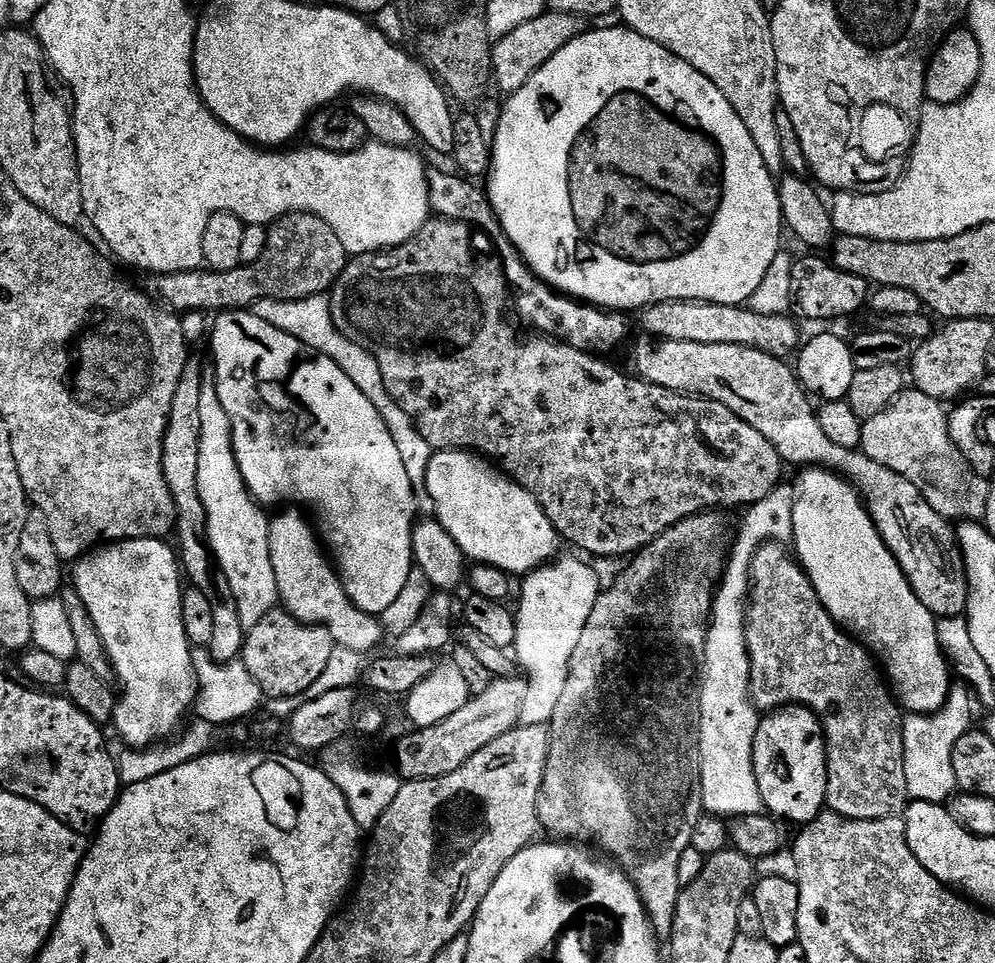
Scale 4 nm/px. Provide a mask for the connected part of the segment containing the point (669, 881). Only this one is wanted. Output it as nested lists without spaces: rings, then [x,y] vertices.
[[[713,510],[710,512],[701,512],[699,516],[692,516],[689,519],[675,524],[670,530],[663,532],[659,538],[652,544],[647,544],[645,548],[641,548],[627,561],[628,569],[613,582],[612,585],[607,585],[606,590],[601,591],[600,596],[596,600],[594,610],[590,612],[590,618],[586,622],[586,626],[582,630],[582,638],[578,640],[578,650],[574,650],[574,654],[570,660],[568,667],[568,677],[566,678],[566,690],[562,690],[562,699],[558,702],[558,710],[554,710],[550,721],[550,731],[552,733],[552,741],[550,742],[550,754],[546,762],[546,774],[542,778],[542,790],[538,794],[538,818],[540,819],[541,829],[546,833],[549,832],[549,837],[555,838],[560,842],[585,842],[584,840],[593,840],[596,844],[605,844],[612,851],[611,859],[623,870],[632,880],[633,886],[638,890],[638,894],[642,898],[644,908],[648,912],[648,916],[652,920],[652,928],[656,931],[657,937],[668,938],[672,935],[672,927],[674,926],[674,914],[678,906],[678,898],[682,891],[682,885],[678,878],[678,862],[682,862],[682,854],[689,852],[692,846],[692,835],[694,834],[694,826],[698,822],[698,818],[704,812],[704,799],[702,798],[702,778],[700,777],[700,686],[698,683],[698,673],[702,668],[704,659],[704,647],[706,646],[706,638],[708,637],[708,625],[712,623],[712,601],[716,594],[716,589],[720,583],[722,573],[726,567],[726,557],[730,552],[730,534],[728,538],[728,524],[723,520],[719,511]]]

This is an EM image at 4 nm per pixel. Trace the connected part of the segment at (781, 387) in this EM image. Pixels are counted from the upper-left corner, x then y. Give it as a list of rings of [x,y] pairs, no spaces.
[[[662,340],[659,343],[648,342],[652,344],[640,344],[636,348],[636,369],[635,375],[639,379],[644,380],[647,384],[654,386],[662,386],[666,390],[674,390],[675,392],[683,392],[685,396],[698,396],[705,400],[713,400],[722,406],[726,406],[734,414],[738,414],[738,418],[742,418],[750,426],[754,426],[754,430],[758,430],[758,434],[762,434],[762,438],[766,438],[766,442],[770,442],[770,446],[774,446],[774,450],[778,450],[781,461],[785,465],[788,464],[804,464],[800,466],[811,466],[814,468],[827,468],[829,472],[835,472],[837,476],[843,476],[853,488],[860,494],[860,499],[868,506],[868,513],[872,515],[874,526],[878,530],[878,534],[882,534],[882,542],[886,542],[886,546],[890,550],[890,554],[894,554],[894,558],[898,562],[898,566],[902,566],[902,574],[906,574],[906,578],[910,582],[910,586],[914,590],[914,594],[918,594],[918,602],[922,602],[922,606],[926,606],[926,610],[930,610],[932,615],[945,620],[946,618],[954,618],[955,616],[964,616],[968,611],[968,579],[966,578],[966,570],[964,569],[964,551],[960,549],[960,544],[956,540],[956,528],[949,521],[942,518],[942,514],[938,514],[934,510],[934,506],[930,506],[924,500],[924,495],[918,490],[918,486],[914,486],[914,482],[906,482],[906,478],[902,478],[902,474],[894,474],[894,470],[886,470],[886,466],[874,462],[874,458],[870,458],[865,452],[843,448],[835,442],[830,442],[830,438],[826,438],[825,432],[822,430],[822,422],[818,415],[817,409],[812,409],[813,401],[810,399],[804,387],[800,385],[796,378],[793,365],[791,363],[774,358],[770,354],[762,354],[762,350],[754,350],[746,346],[706,346],[702,342],[674,342],[673,340]]]

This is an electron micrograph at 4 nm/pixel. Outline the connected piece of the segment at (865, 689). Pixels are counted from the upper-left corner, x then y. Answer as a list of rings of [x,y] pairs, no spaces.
[[[769,542],[764,544],[754,554],[752,563],[752,582],[750,595],[746,605],[746,623],[744,625],[744,637],[748,643],[748,661],[752,667],[752,701],[760,710],[779,710],[789,706],[808,708],[819,716],[824,724],[824,737],[828,747],[828,785],[826,786],[826,804],[831,811],[845,816],[851,820],[881,820],[891,816],[903,817],[904,809],[910,803],[906,768],[903,766],[903,726],[902,709],[894,699],[881,669],[871,652],[860,643],[859,640],[848,635],[840,625],[835,624],[830,614],[822,606],[814,586],[808,581],[808,573],[800,567],[794,559],[793,553],[788,552],[783,543]]]

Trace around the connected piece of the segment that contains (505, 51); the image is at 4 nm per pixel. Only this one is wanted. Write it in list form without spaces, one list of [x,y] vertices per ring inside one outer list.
[[[547,11],[543,12],[534,22],[525,22],[518,26],[518,30],[510,30],[502,39],[495,41],[492,45],[492,74],[495,87],[500,87],[504,94],[511,94],[522,90],[562,46],[574,42],[576,36],[585,31],[585,21],[578,16],[562,14],[561,12]]]

